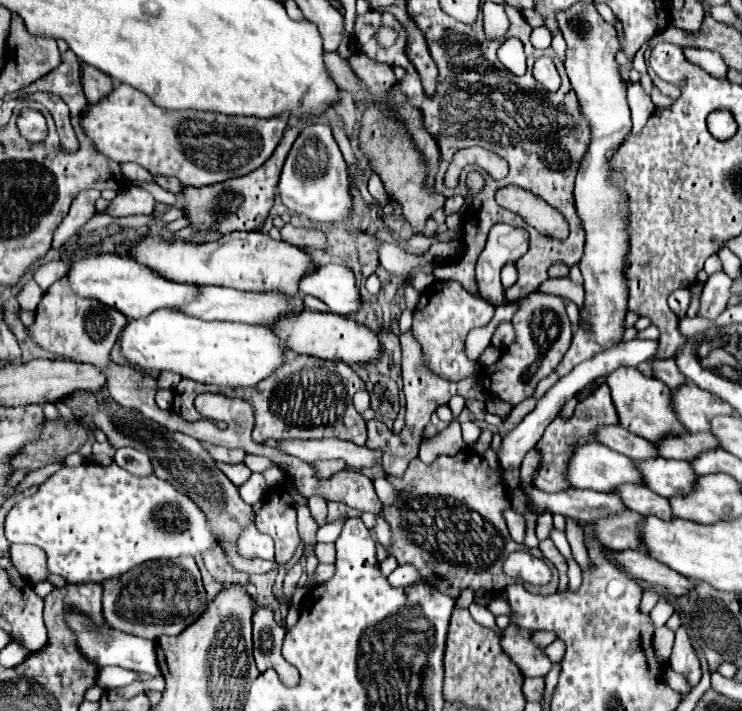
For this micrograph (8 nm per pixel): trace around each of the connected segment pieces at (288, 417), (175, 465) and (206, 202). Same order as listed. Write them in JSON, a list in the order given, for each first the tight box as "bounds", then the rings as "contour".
[{"bounds":[234,352,366,446],"contour":[[[288,352],[282,370],[252,388],[238,390],[234,394],[248,400],[254,408],[256,422],[252,438],[258,444],[262,444],[262,440],[282,438],[342,438],[364,446],[366,422],[352,404],[358,390],[366,390],[366,386],[348,364]]]},{"bounds":[64,392,276,574],"contour":[[[74,392],[64,402],[72,408],[92,412],[94,424],[108,436],[108,440],[114,448],[132,446],[140,452],[146,452],[154,464],[154,474],[160,480],[170,482],[178,492],[188,494],[196,502],[196,506],[204,512],[208,526],[212,528],[212,532],[216,532],[216,540],[220,540],[226,560],[234,570],[246,572],[246,574],[264,574],[276,566],[274,562],[242,558],[234,546],[230,546],[230,552],[228,552],[228,534],[232,534],[232,536],[240,534],[242,524],[248,524],[248,512],[252,512],[252,510],[244,510],[244,500],[240,498],[238,488],[216,468],[216,462],[210,458],[210,454],[202,448],[202,444],[198,440],[184,436],[184,434],[166,432],[160,424],[156,424],[154,420],[148,420],[146,416],[140,416],[140,412],[136,412],[136,410],[124,410],[124,408],[102,410],[90,392]]]},{"bounds":[182,128,300,234],"contour":[[[288,128],[284,132],[284,138],[280,140],[276,152],[270,156],[266,164],[262,164],[256,172],[250,172],[248,176],[232,178],[220,184],[210,184],[202,188],[186,186],[182,196],[184,196],[184,216],[190,220],[190,228],[196,230],[196,234],[208,234],[208,232],[218,232],[218,234],[228,234],[234,230],[260,230],[262,224],[268,218],[268,212],[274,204],[274,194],[276,194],[276,184],[280,178],[282,164],[298,138],[300,128]]]}]

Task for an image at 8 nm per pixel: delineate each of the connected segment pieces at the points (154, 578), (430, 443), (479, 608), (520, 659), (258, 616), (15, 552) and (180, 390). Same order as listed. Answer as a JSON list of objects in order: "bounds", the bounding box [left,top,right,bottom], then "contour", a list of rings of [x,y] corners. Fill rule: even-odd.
[{"bounds":[102,556,208,640],"contour":[[[180,556],[176,560],[148,560],[148,564],[138,564],[136,568],[132,568],[132,572],[116,576],[116,580],[104,580],[102,588],[104,620],[116,630],[130,632],[148,640],[156,640],[164,634],[180,634],[186,626],[198,620],[198,616],[208,606],[200,570],[192,556]],[[142,572],[150,572],[146,584],[138,580]]]},{"bounds":[418,420,466,464],"contour":[[[454,420],[440,434],[436,434],[432,438],[424,438],[418,458],[424,464],[432,464],[432,460],[436,460],[438,456],[442,456],[442,454],[456,454],[456,452],[460,452],[464,448],[466,448],[466,444],[464,444],[462,434],[460,434],[460,422]]]},{"bounds":[468,602,502,636],"contour":[[[472,602],[468,610],[470,610],[472,618],[474,618],[478,624],[482,624],[482,626],[488,626],[488,628],[494,628],[494,632],[496,632],[498,636],[502,636],[502,630],[500,630],[500,628],[496,626],[496,622],[494,622],[494,614],[492,614],[492,612],[490,612],[486,606]]]},{"bounds":[500,624,552,676],"contour":[[[510,624],[504,630],[503,636],[500,638],[500,644],[504,648],[506,654],[510,654],[510,658],[518,664],[518,668],[522,670],[524,676],[546,676],[552,668],[552,662],[546,658],[544,648],[536,646],[530,640],[532,632],[526,630],[518,630],[514,624]]]},{"bounds":[254,608,284,672],"contour":[[[258,608],[254,612],[254,660],[260,672],[266,672],[274,666],[284,666],[284,658],[280,654],[284,640],[284,626],[274,620],[272,608]]]},{"bounds":[10,544,46,582],"contour":[[[12,544],[10,546],[10,560],[12,566],[30,582],[46,580],[46,558],[44,552],[36,546],[24,546],[24,544]]]},{"bounds":[174,380,202,422],"contour":[[[182,380],[174,390],[174,412],[182,416],[186,422],[202,420],[202,416],[194,408],[194,398],[196,398],[196,382]]]}]

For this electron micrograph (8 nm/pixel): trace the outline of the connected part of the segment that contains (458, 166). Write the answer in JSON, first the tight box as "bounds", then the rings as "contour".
{"bounds":[444,146,508,188],"contour":[[[480,146],[464,148],[464,150],[458,150],[458,154],[454,156],[454,160],[448,166],[448,172],[446,172],[446,178],[444,178],[448,188],[454,188],[458,184],[458,176],[460,176],[460,172],[466,164],[478,164],[494,180],[502,180],[508,174],[508,162],[504,158],[500,158],[498,154],[494,154],[490,150],[484,150]]]}

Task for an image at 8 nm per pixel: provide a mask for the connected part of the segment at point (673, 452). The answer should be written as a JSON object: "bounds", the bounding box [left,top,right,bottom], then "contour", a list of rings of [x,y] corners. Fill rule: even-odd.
{"bounds":[656,432,720,462],"contour":[[[684,432],[680,436],[668,436],[660,440],[656,446],[662,458],[692,462],[696,456],[700,456],[700,452],[708,452],[710,448],[720,448],[720,442],[710,432],[698,432],[698,434]]]}

